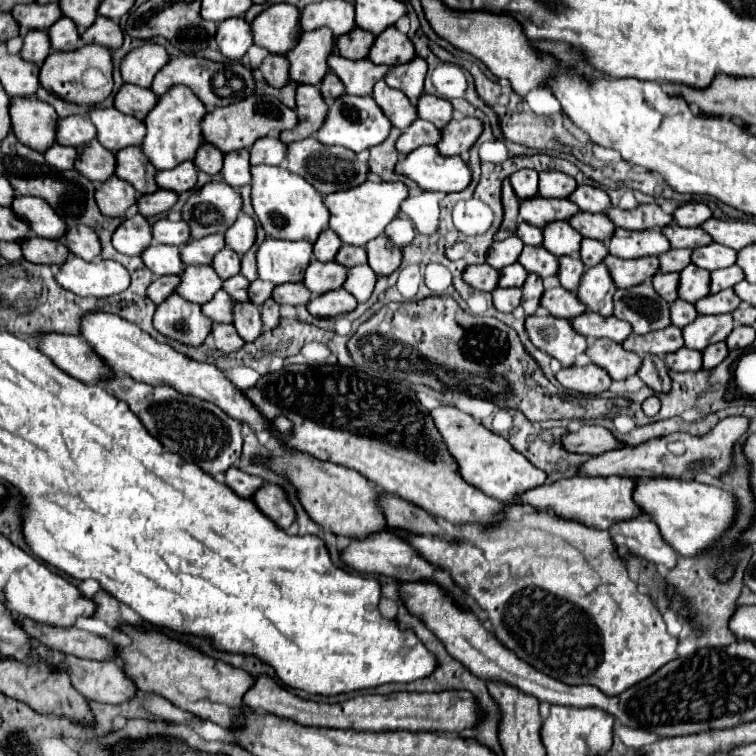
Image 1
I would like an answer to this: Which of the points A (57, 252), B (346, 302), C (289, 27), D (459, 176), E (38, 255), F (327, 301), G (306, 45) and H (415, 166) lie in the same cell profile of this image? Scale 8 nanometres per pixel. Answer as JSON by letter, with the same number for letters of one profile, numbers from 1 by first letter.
{"A":1,"B":2,"C":3,"D":4,"E":1,"F":2,"G":5,"H":4}

